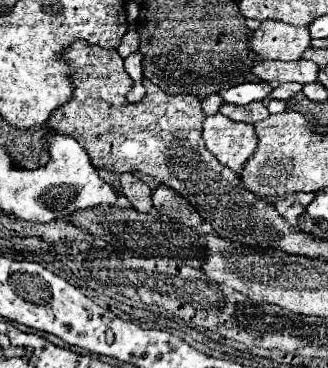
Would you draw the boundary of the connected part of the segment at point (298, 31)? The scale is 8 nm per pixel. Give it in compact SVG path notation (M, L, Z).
M265 19L255 31L251 31L247 45L261 57L261 61L297 61L311 45L311 35L307 27Z

